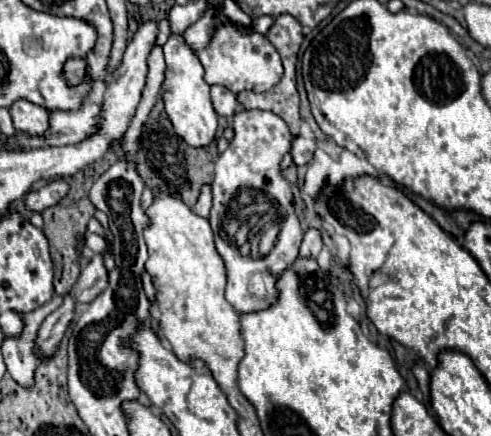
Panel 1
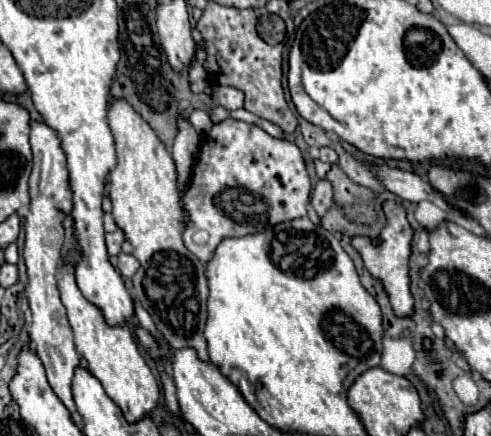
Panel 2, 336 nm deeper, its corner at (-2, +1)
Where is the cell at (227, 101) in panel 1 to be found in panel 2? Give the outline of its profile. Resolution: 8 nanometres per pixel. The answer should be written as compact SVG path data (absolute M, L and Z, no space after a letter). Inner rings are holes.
M216 85L212 89L212 99L218 105L226 107L228 111L240 109L244 105L244 93L240 89L234 89L234 87L220 87L220 85Z

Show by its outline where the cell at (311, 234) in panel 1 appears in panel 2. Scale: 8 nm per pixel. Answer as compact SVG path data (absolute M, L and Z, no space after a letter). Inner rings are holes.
M320 179L320 181L316 183L312 195L310 195L310 201L312 201L316 213L322 217L322 215L324 215L324 213L334 205L334 191L332 191L330 181Z

